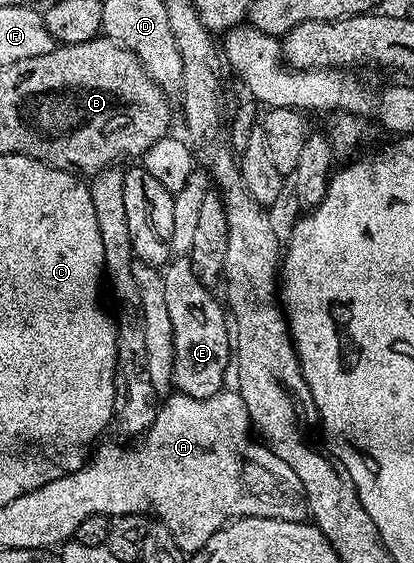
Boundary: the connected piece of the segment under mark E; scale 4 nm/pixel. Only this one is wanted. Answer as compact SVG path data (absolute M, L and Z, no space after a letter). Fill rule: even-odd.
M179 255L162 270L165 307L169 311L171 338L175 362L171 384L187 397L205 399L224 388L227 365L233 361L233 337L229 332L229 317L224 306L214 297L212 290L197 279L190 260Z

